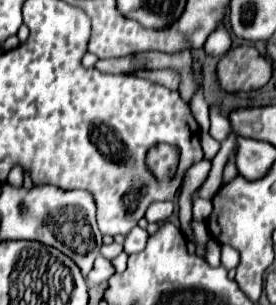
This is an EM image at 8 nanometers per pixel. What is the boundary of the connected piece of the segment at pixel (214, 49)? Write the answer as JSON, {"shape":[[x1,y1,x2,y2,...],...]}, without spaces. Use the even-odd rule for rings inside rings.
{"shape":[[221,22,219,28,217,28,217,32,205,42,205,48,203,50,205,50,207,56,223,56,229,50,229,46,231,46,231,38,225,32,225,26]]}

